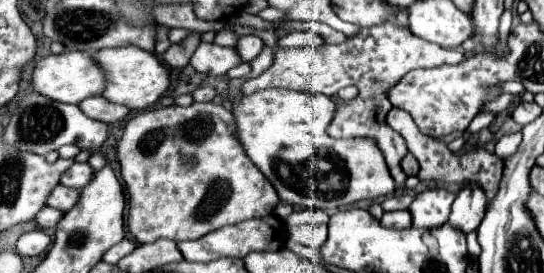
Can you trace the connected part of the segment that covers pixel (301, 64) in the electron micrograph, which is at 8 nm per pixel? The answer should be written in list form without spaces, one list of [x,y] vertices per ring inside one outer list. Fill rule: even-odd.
[[[384,23],[372,29],[362,29],[356,37],[348,37],[340,45],[324,45],[322,49],[280,49],[276,48],[274,63],[254,79],[246,79],[240,85],[240,91],[244,95],[256,93],[260,89],[270,87],[284,87],[284,89],[296,89],[296,91],[312,91],[312,93],[324,93],[336,103],[336,115],[328,127],[328,133],[332,137],[348,139],[348,137],[372,137],[378,141],[378,147],[382,149],[388,169],[392,177],[396,179],[396,187],[404,185],[406,173],[400,167],[400,161],[406,157],[408,147],[402,135],[398,135],[388,123],[386,113],[392,109],[388,103],[388,89],[398,83],[400,77],[404,77],[412,69],[420,67],[440,67],[440,65],[454,65],[464,61],[464,49],[444,49],[434,43],[428,43],[424,39],[414,37],[412,33],[404,31],[402,27],[394,23]],[[342,85],[356,85],[358,97],[352,101],[336,101],[334,95],[342,89]]]

